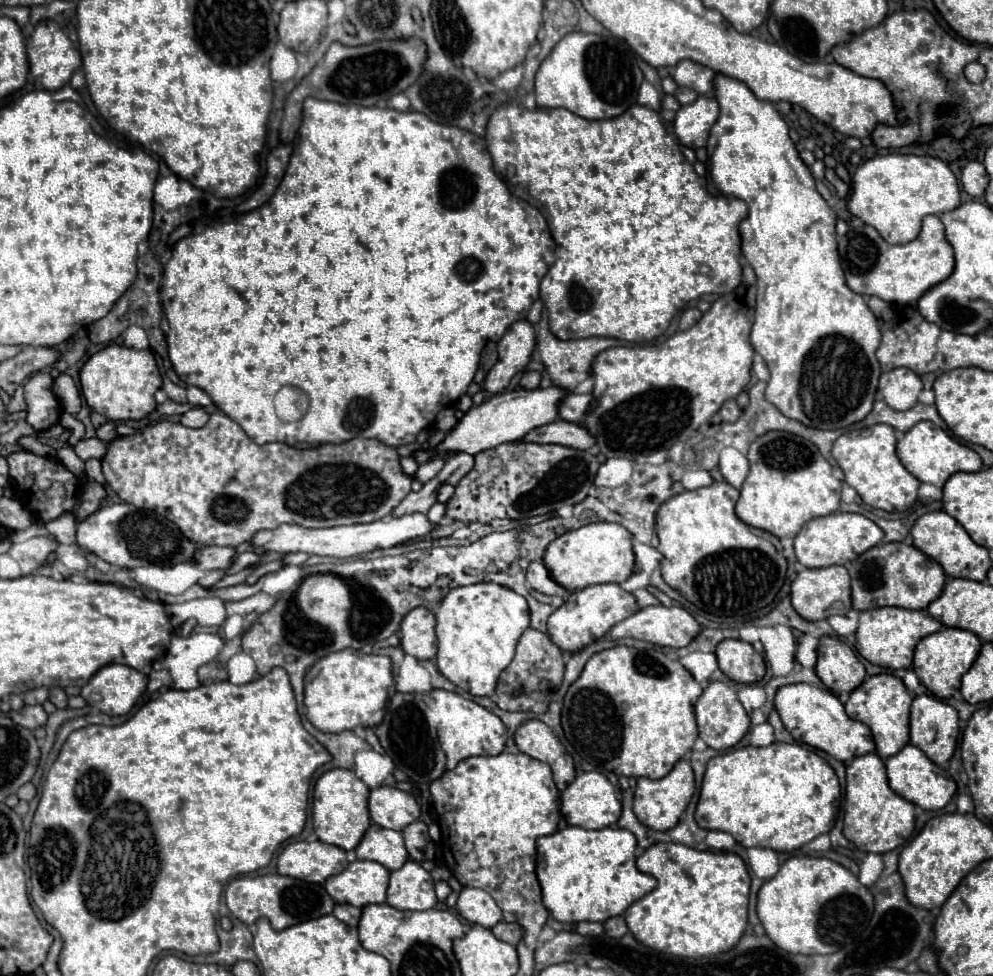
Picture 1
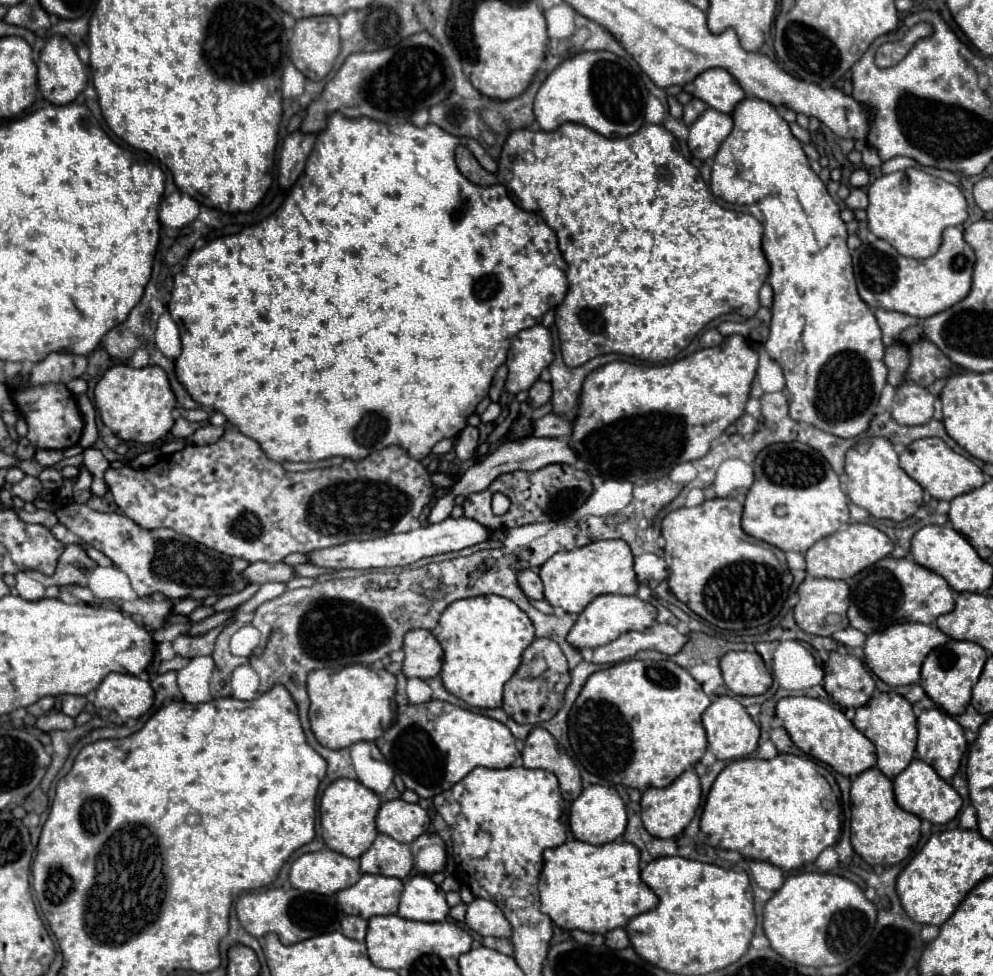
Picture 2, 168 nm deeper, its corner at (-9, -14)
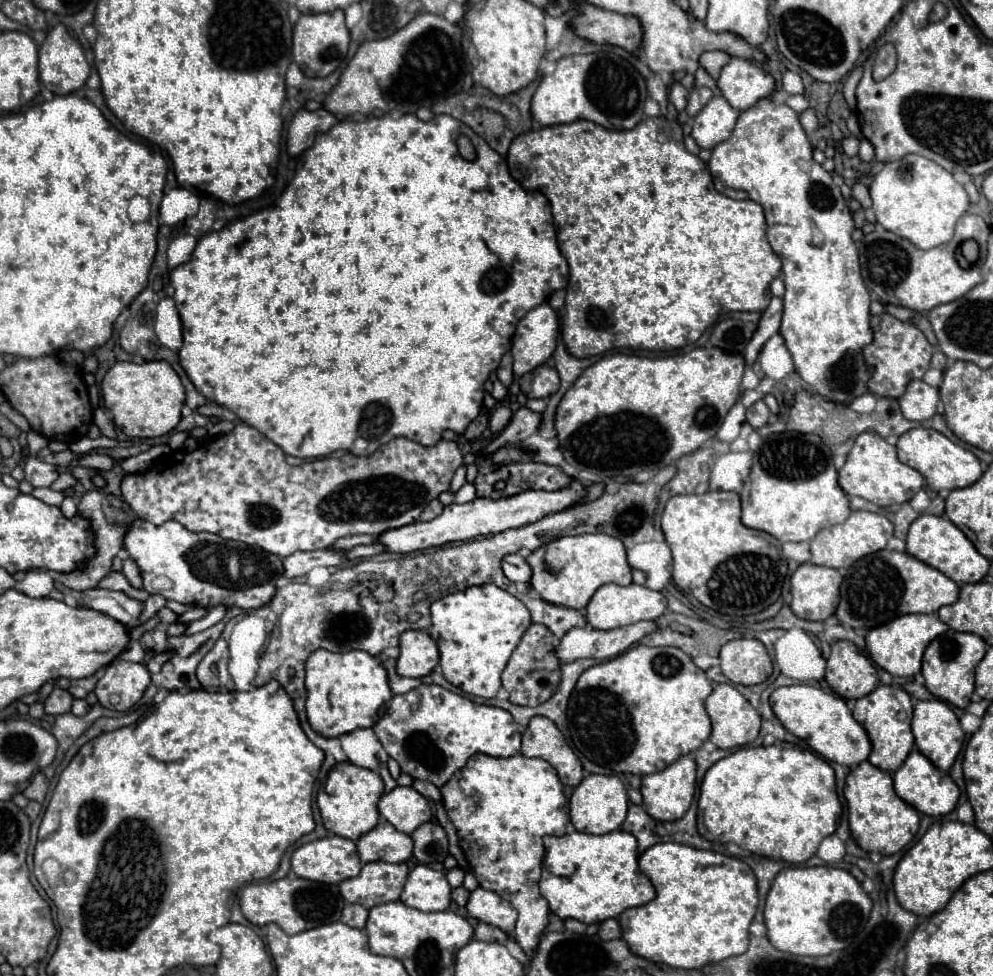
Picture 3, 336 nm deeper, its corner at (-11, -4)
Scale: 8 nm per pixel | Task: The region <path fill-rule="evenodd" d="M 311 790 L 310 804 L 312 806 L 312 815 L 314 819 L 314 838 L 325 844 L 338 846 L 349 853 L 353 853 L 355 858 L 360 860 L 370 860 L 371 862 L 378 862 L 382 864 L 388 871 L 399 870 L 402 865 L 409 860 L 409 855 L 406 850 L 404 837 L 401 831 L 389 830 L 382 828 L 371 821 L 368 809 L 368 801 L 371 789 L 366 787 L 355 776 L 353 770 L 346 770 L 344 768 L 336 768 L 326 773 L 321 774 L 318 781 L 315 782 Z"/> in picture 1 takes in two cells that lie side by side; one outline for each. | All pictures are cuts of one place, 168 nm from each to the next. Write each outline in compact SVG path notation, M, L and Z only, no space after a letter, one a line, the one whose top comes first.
M344 768L326 771L315 783L310 796L314 819L314 838L354 853L372 823L368 809L371 789L355 776L353 770Z
M373 822L353 854L360 860L378 862L388 871L399 870L409 860L402 832L382 828Z

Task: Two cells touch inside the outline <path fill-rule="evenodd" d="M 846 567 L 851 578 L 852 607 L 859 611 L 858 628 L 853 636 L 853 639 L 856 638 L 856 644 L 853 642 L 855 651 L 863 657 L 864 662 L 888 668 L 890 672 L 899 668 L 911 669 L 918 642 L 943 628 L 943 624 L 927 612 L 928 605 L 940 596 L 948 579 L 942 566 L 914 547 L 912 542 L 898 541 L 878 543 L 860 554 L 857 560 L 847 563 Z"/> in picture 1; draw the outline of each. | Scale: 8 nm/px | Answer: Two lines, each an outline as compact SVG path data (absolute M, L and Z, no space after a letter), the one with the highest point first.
M910 541L878 543L846 567L851 578L852 607L857 611L882 607L927 611L928 605L940 596L948 579L942 566Z
M882 607L859 611L858 628L853 636L853 639L856 638L856 644L853 642L853 646L855 651L863 657L864 662L868 661L882 668L888 668L890 672L899 668L911 669L918 642L942 628L943 624L924 610Z

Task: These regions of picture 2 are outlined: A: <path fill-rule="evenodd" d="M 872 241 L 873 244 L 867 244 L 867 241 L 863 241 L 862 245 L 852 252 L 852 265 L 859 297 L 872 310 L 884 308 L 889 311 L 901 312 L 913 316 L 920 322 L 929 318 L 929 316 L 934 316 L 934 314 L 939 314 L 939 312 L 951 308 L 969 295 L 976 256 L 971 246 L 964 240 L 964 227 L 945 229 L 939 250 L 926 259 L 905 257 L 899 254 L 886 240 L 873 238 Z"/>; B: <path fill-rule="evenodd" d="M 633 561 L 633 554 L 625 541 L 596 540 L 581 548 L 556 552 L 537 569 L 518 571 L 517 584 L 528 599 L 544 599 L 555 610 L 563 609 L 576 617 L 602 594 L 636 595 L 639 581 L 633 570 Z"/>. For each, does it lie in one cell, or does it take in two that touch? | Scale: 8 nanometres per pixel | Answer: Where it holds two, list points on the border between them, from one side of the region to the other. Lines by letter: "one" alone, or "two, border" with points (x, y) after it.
A: one
B: two, border (537, 569), (542, 584), (544, 598)

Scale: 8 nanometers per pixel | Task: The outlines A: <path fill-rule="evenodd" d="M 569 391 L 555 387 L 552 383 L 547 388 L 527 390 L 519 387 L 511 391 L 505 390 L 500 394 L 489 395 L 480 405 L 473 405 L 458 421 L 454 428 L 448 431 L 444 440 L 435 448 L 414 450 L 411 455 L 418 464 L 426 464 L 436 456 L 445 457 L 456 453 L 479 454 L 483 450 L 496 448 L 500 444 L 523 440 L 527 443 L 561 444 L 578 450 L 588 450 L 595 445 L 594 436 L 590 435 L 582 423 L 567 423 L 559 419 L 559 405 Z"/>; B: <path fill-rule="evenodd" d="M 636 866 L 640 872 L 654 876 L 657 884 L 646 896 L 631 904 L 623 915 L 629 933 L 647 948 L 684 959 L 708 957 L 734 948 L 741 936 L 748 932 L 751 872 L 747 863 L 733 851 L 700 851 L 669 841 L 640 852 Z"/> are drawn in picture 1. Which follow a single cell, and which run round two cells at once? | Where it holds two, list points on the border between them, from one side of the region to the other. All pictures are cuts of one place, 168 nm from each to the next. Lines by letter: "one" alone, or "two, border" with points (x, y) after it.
A: two, border (558, 419), (556, 418), (549, 423), (531, 429), (522, 437), (523, 439)
B: one

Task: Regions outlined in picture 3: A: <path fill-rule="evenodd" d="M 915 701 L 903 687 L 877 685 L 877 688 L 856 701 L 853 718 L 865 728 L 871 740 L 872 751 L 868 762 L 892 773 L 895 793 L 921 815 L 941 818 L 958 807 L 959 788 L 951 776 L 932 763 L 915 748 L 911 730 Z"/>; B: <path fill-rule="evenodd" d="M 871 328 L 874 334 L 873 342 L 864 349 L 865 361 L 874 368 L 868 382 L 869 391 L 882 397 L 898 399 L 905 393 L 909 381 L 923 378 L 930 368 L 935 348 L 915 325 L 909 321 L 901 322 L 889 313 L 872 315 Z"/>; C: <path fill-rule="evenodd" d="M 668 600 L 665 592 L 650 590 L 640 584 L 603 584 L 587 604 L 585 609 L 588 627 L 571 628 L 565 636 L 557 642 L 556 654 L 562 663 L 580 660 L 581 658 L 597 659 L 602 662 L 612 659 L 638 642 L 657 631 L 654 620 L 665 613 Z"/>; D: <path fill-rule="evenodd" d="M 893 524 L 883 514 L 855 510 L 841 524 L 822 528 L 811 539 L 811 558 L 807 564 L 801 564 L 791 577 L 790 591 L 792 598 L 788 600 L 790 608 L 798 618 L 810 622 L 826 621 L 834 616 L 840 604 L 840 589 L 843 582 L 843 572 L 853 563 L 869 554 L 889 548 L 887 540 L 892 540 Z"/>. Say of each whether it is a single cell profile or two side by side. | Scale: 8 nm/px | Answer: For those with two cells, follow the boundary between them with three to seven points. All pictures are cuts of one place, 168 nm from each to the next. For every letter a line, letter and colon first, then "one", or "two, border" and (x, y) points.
A: two, border (914, 748), (903, 761), (892, 773)
B: one
C: two, border (653, 621), (650, 619), (640, 619), (633, 623), (605, 630), (588, 627)
D: two, border (810, 562), (817, 565), (835, 567), (841, 571)

